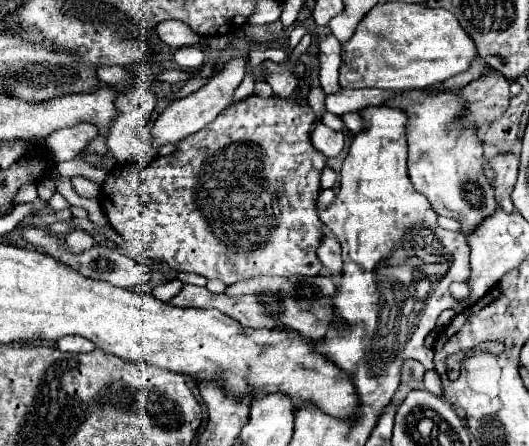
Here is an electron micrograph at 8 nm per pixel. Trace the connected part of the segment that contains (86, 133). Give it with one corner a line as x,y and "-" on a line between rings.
81,122
77,126
71,128
63,128
53,132
51,136
45,138
47,144
47,152
49,156
53,156
53,162
59,164
63,160
71,160
75,156
79,156
79,152
97,136
97,128

